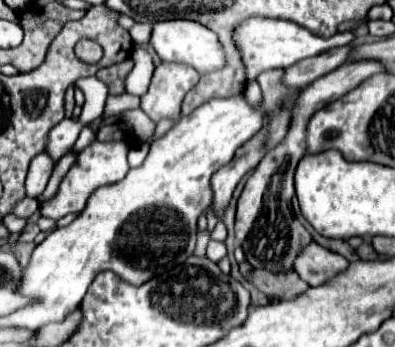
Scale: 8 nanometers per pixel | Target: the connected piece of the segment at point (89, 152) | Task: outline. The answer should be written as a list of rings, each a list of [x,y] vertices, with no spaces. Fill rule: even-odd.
[[[123,137],[119,141],[99,141],[95,139],[89,147],[85,147],[79,155],[75,165],[67,171],[67,175],[63,177],[59,191],[53,199],[45,201],[45,205],[41,205],[41,215],[51,217],[51,219],[61,219],[67,213],[75,213],[85,209],[89,195],[93,195],[93,191],[97,191],[97,187],[105,187],[105,185],[113,185],[117,181],[121,181],[127,173],[129,173],[129,165],[127,165],[127,153],[131,147],[131,139]]]

